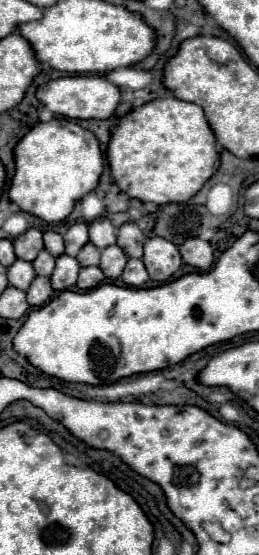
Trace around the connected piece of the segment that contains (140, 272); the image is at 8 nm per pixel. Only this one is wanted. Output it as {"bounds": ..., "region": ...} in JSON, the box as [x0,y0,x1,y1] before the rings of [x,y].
{"bounds":[122,260,148,288],"region":[[[128,260],[128,262],[126,262],[126,268],[124,268],[124,272],[122,272],[122,280],[124,280],[124,284],[128,284],[128,286],[140,288],[140,286],[148,280],[148,272],[146,272],[142,260]]]}

